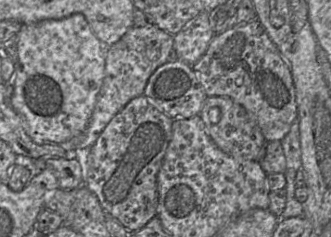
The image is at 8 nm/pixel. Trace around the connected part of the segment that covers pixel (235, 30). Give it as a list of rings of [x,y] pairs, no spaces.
[[[258,20],[247,24],[236,24],[225,32],[215,35],[205,54],[192,65],[192,68],[207,96],[229,97],[243,106],[258,124],[268,142],[281,141],[290,131],[292,123],[297,118],[297,103],[291,70]]]

